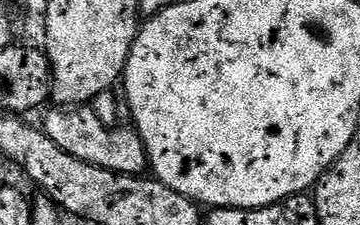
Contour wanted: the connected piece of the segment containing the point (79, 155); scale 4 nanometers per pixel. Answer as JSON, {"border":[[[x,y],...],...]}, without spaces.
{"border":[[[91,107],[48,108],[42,114],[42,131],[53,139],[53,143],[57,143],[57,147],[61,147],[61,151],[73,155],[73,159],[88,161],[114,173],[146,174],[149,169],[147,148],[139,132],[133,127],[127,126],[126,129],[123,123],[119,123],[116,129],[110,129],[93,110]]]}

